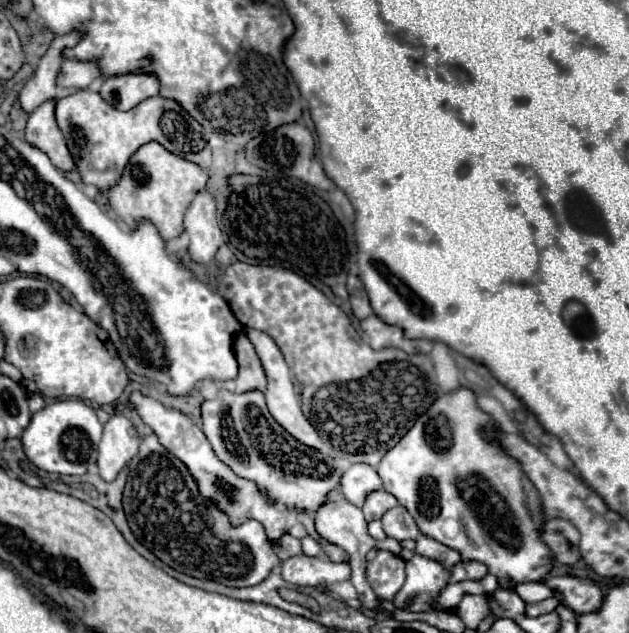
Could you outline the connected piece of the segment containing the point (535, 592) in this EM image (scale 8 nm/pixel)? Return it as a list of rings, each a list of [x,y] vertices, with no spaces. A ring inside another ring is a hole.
[[[522,582],[514,588],[514,592],[526,602],[526,604],[536,604],[548,596],[552,596],[554,592],[550,592],[550,588],[544,582]]]

